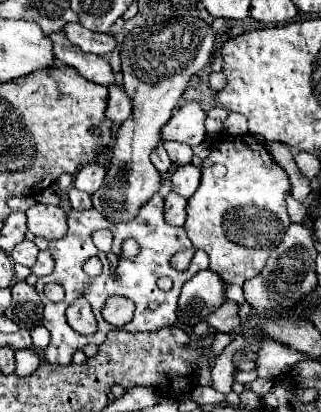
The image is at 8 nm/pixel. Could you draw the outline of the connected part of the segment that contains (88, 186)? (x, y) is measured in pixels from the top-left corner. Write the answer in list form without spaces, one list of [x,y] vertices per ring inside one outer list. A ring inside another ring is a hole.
[[[87,164],[87,166],[83,166],[83,168],[75,174],[73,186],[75,186],[77,190],[95,194],[95,190],[99,190],[99,186],[103,184],[103,178],[105,178],[103,166],[99,166],[99,164]]]

